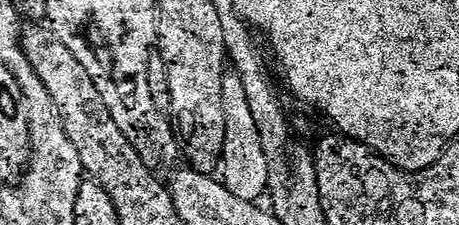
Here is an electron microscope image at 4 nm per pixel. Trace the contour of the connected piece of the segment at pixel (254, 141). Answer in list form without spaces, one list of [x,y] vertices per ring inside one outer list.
[[[232,66],[224,70],[222,76],[223,110],[226,117],[225,146],[220,163],[220,175],[223,185],[229,188],[233,196],[238,196],[246,202],[260,201],[270,187],[271,169],[268,166],[268,157],[261,141],[261,132],[257,129],[257,120],[250,111],[249,96],[246,95],[245,83],[241,72]]]

